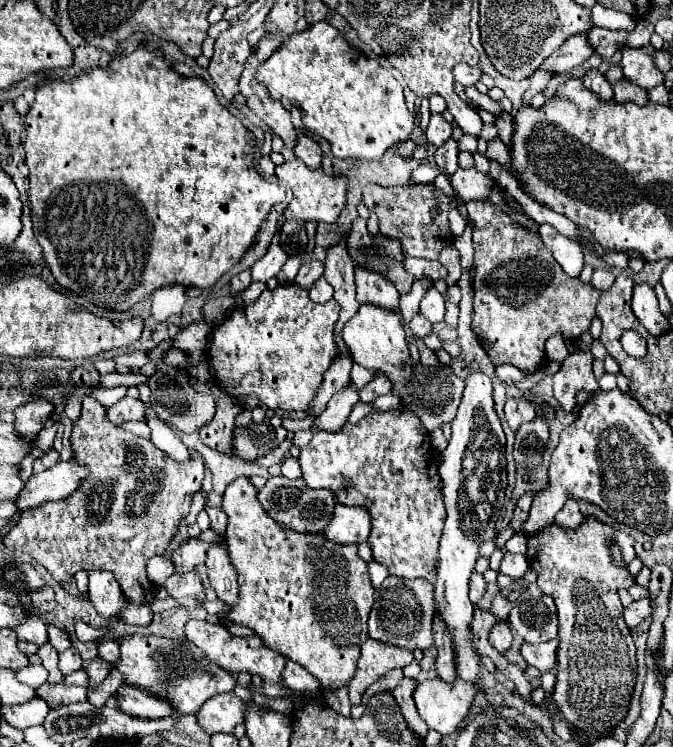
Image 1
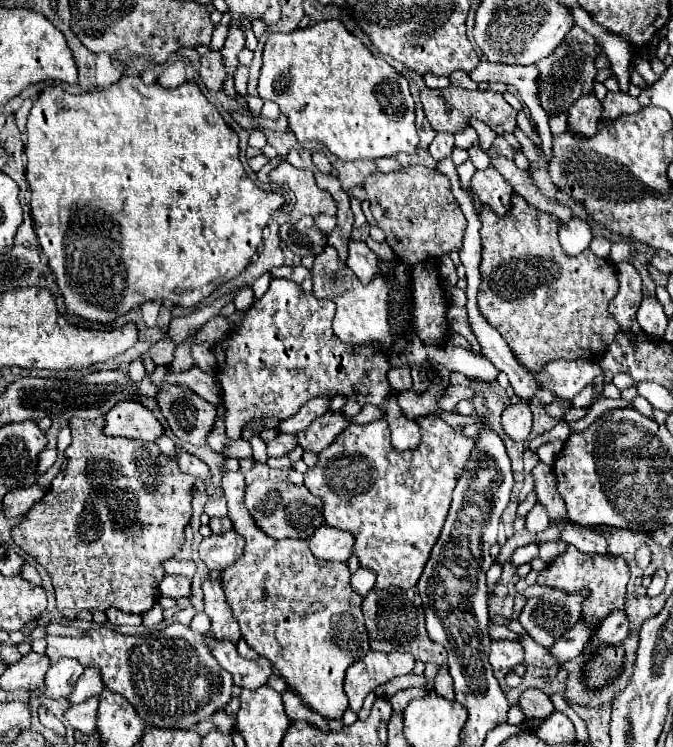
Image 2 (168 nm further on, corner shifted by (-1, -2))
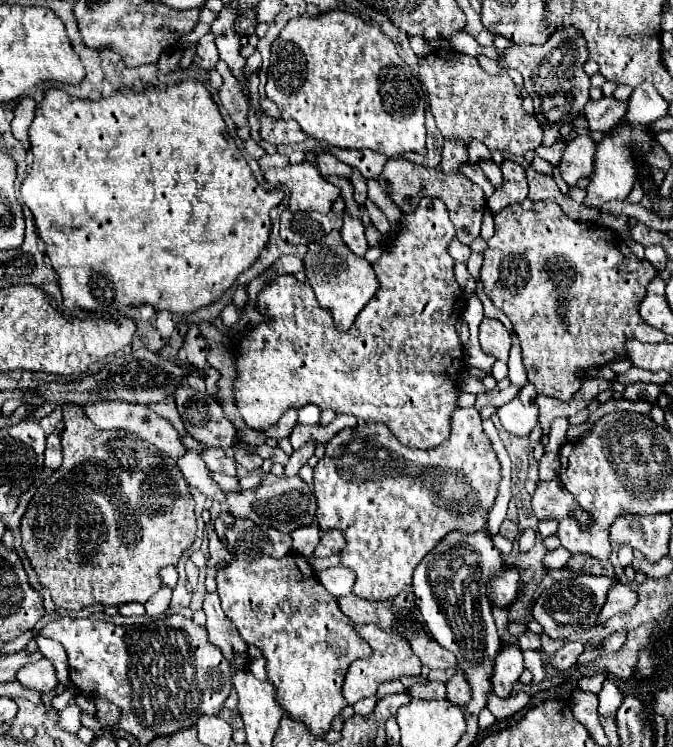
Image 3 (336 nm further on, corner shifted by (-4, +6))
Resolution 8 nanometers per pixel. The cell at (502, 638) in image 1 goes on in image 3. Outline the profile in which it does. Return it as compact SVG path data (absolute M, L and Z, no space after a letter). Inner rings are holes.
M505 643L495 659L495 673L493 673L493 693L499 697L509 697L515 681L523 673L523 653L517 645Z

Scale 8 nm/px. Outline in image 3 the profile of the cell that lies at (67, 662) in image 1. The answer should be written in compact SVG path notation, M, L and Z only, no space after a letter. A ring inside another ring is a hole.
M41 659L37 663L27 663L17 671L17 681L25 689L39 691L41 695L57 689L57 673L53 671L53 663L49 659Z

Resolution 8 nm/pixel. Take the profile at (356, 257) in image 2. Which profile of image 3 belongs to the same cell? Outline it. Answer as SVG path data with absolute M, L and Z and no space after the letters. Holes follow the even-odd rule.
M347 213L343 215L343 229L341 229L341 237L345 241L345 245L357 255L357 257L365 257L367 249L369 249L369 243L367 243L367 237L365 237L365 227L361 223L361 219L353 219L349 217Z

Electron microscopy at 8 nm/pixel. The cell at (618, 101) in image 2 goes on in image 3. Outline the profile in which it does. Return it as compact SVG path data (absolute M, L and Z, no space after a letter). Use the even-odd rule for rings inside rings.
M613 95L599 101L589 101L585 105L585 117L591 131L611 131L625 115L627 101L619 101Z

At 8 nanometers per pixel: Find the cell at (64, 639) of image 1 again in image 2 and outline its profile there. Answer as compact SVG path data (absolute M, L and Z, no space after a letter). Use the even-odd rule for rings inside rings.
M172 623L166 629L152 631L146 635L122 635L108 627L90 629L84 637L46 637L48 649L46 655L50 661L58 661L62 657L72 657L80 661L84 667L96 667L100 671L102 685L112 691L120 693L136 711L136 715L144 721L146 727L160 727L160 729L194 729L200 721L210 719L216 711L224 709L232 697L232 679L230 673L224 671L218 661L212 657L206 637L196 633L188 625Z

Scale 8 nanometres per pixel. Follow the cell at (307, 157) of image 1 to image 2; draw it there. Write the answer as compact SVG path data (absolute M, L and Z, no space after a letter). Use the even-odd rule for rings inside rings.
M314 151L314 153L312 153L312 161L314 161L314 165L320 169L320 173L328 175L328 173L332 171L332 165L330 165L328 157L324 155L324 151Z

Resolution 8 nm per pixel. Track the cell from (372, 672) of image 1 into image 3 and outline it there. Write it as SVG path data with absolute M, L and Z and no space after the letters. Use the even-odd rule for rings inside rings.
M359 625L357 631L371 645L373 655L369 659L353 661L347 675L345 675L343 695L351 705L357 703L359 699L373 697L377 687L385 681L393 681L393 679L399 679L399 677L417 677L421 673L421 661L417 659L417 655L413 655L407 639L393 635L393 633L385 633L385 631L381 631L379 627L373 627L373 625Z

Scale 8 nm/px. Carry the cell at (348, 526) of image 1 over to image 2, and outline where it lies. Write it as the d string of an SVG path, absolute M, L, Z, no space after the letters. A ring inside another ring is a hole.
M320 525L310 537L308 547L314 557L324 561L346 561L350 557L354 545L354 537L348 531L338 531L334 527Z

